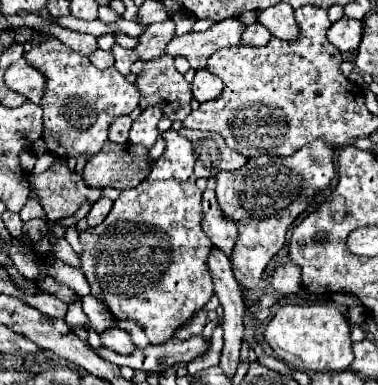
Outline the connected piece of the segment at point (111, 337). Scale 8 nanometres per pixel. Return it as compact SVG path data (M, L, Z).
M110 328L110 330L106 330L102 336L102 344L106 346L106 348L110 348L110 350L114 350L114 352L120 352L120 354L128 354L128 352L134 352L136 350L136 346L134 346L134 342L132 342L132 338L130 338L130 334L126 332L126 330L120 330L120 328Z

